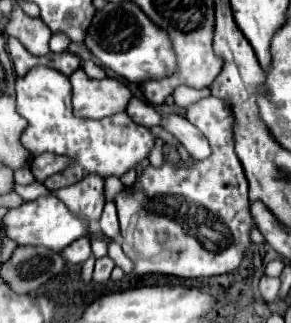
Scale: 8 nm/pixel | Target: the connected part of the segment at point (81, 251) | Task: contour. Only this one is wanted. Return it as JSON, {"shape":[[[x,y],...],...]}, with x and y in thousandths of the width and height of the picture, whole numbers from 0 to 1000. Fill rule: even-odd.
{"shape":[[[302,734],[261,740],[247,759],[234,759],[234,771],[213,777],[213,796],[234,814],[289,814],[309,789],[316,789],[316,771],[309,771],[309,740]]]}

